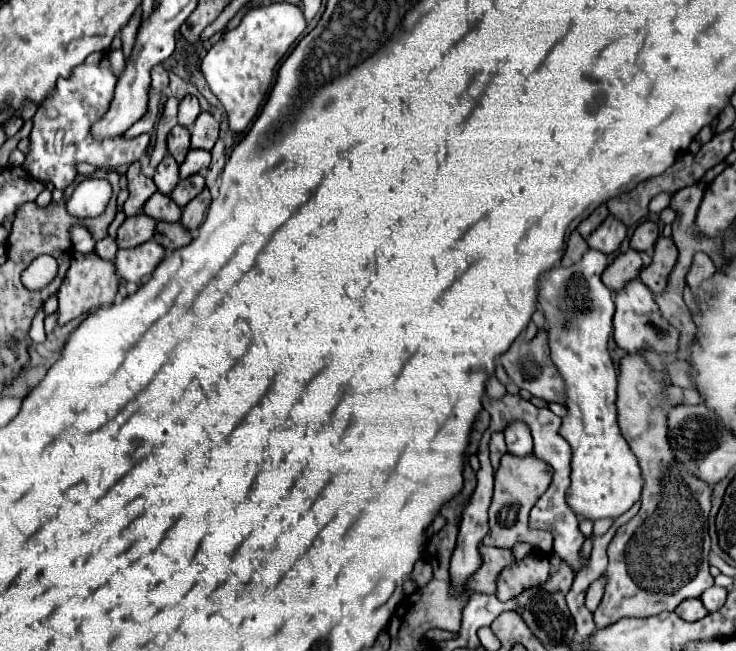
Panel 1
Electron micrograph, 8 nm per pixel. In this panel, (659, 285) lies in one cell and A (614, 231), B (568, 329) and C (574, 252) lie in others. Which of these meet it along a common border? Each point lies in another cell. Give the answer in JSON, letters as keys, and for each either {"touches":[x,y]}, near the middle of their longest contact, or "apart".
{"A":"apart","B":"apart","C":"apart"}

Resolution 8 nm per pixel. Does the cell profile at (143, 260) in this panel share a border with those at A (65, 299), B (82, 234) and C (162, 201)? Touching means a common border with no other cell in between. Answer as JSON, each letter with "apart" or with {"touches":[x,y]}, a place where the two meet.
{"A":{"touches":[115,271]},"B":"apart","C":"apart"}

